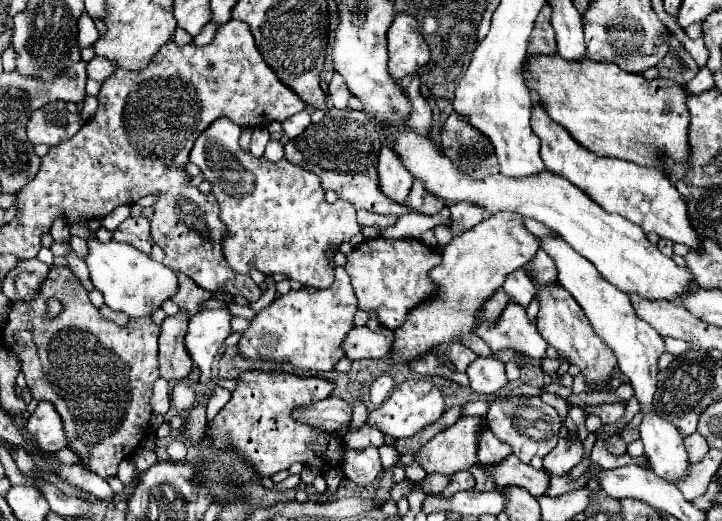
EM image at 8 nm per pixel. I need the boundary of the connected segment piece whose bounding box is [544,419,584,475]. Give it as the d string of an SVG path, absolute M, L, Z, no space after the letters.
M566 419L566 437L560 439L560 443L544 457L544 469L552 475L564 475L568 473L584 455L584 447L580 439L572 439L572 433L576 431L576 423L572 419Z

